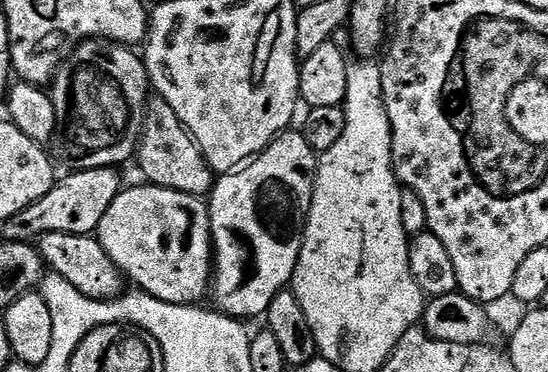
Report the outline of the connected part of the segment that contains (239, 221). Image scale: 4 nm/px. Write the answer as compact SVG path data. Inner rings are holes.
M285 132L243 168L215 179L208 203L208 227L212 229L214 281L210 286L211 305L219 313L237 320L267 315L274 296L292 281L292 273L304 240L308 205L312 203L312 183L318 154L306 144L303 133Z

